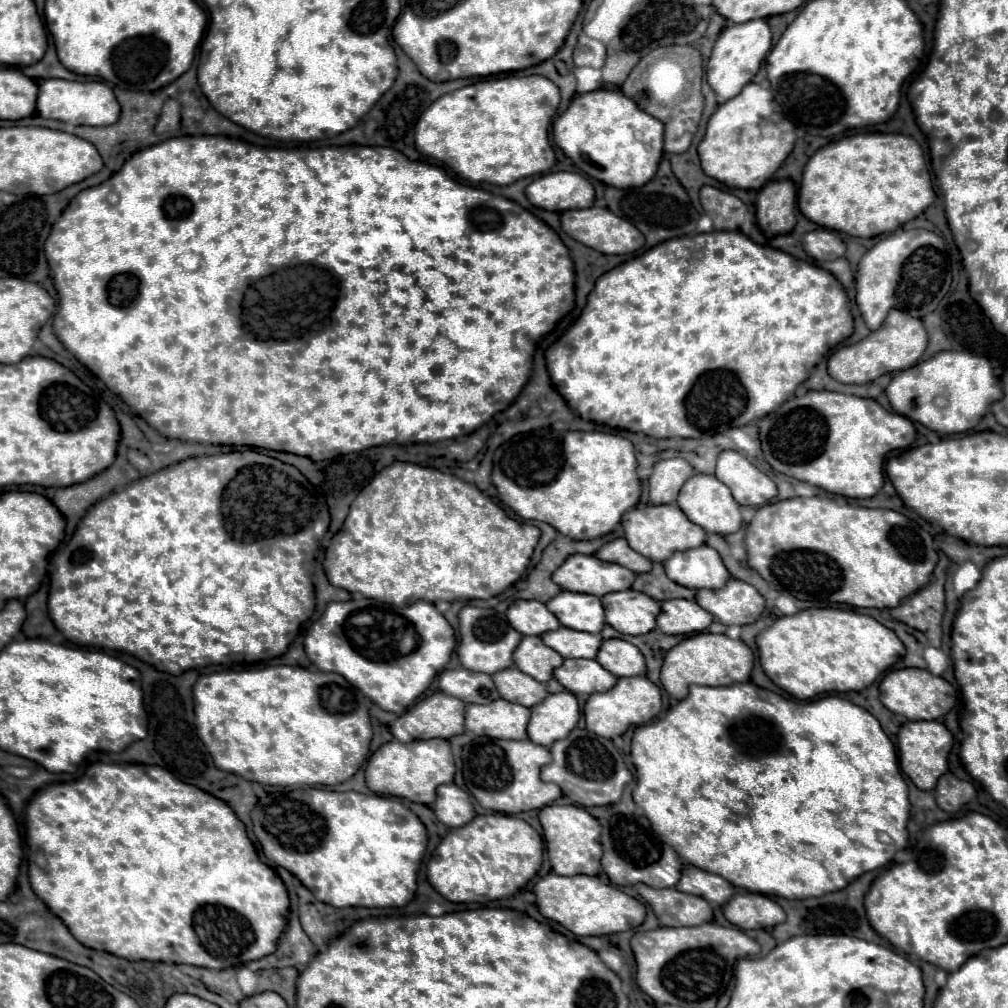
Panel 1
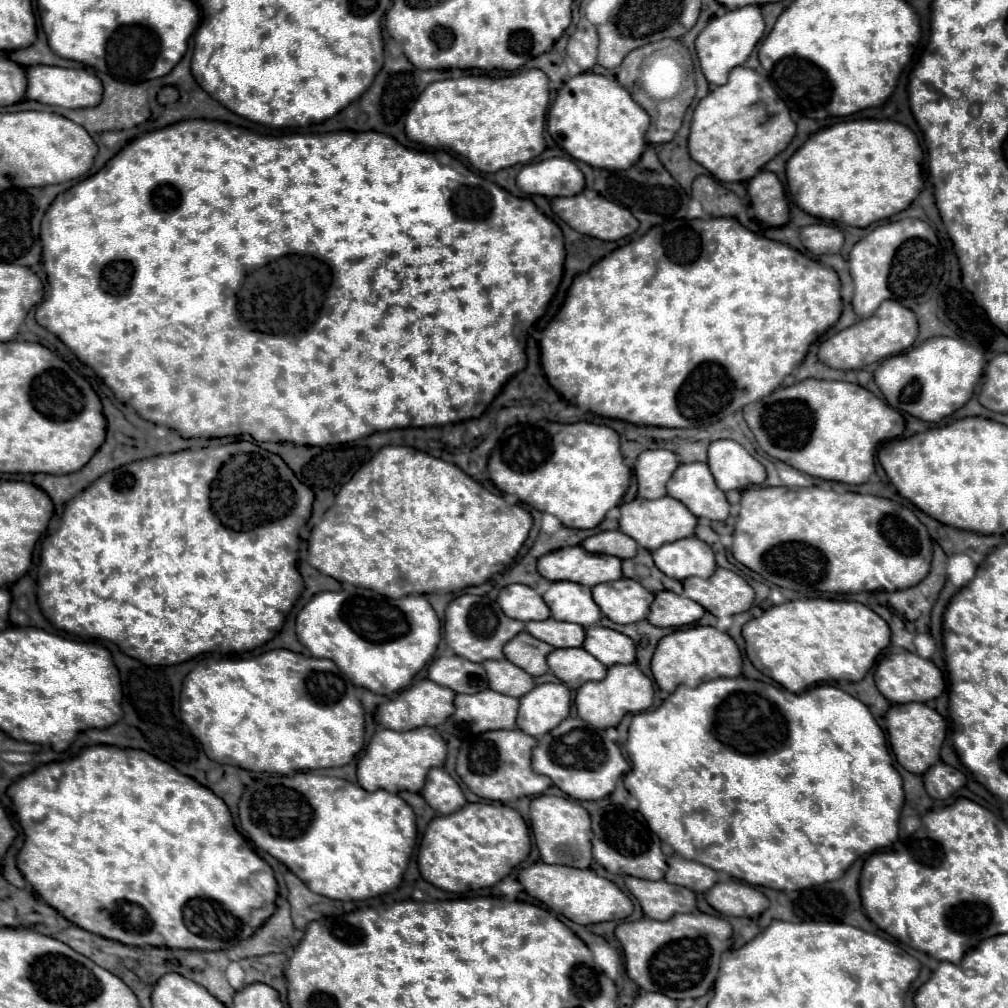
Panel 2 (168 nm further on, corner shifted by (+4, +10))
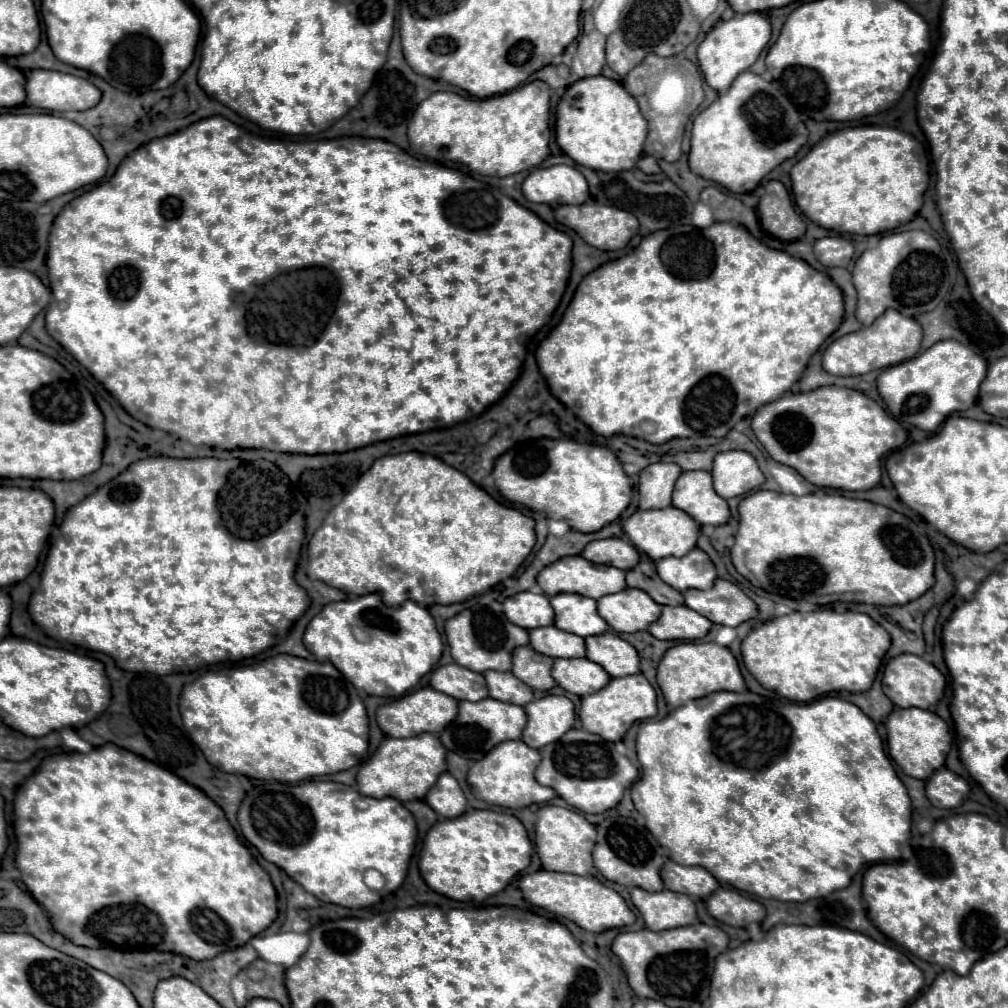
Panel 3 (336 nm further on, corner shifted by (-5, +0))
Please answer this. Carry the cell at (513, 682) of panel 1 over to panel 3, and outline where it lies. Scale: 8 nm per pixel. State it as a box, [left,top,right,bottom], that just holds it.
[484,672,534,706]

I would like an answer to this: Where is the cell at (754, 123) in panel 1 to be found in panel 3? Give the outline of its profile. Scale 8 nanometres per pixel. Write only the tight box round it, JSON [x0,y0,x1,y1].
[690,72,808,194]

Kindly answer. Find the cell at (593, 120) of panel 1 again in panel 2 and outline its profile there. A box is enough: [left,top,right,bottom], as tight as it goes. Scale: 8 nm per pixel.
[547,72,649,170]

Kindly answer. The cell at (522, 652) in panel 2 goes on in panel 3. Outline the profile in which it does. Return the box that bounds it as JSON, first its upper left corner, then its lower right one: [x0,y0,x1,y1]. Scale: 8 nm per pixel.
[512,646,556,690]

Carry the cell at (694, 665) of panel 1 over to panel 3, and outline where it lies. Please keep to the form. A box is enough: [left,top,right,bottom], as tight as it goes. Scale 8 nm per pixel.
[658,642,746,708]

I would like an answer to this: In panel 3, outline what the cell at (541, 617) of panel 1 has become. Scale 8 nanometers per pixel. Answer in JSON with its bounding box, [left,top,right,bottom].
[504,592,554,630]

